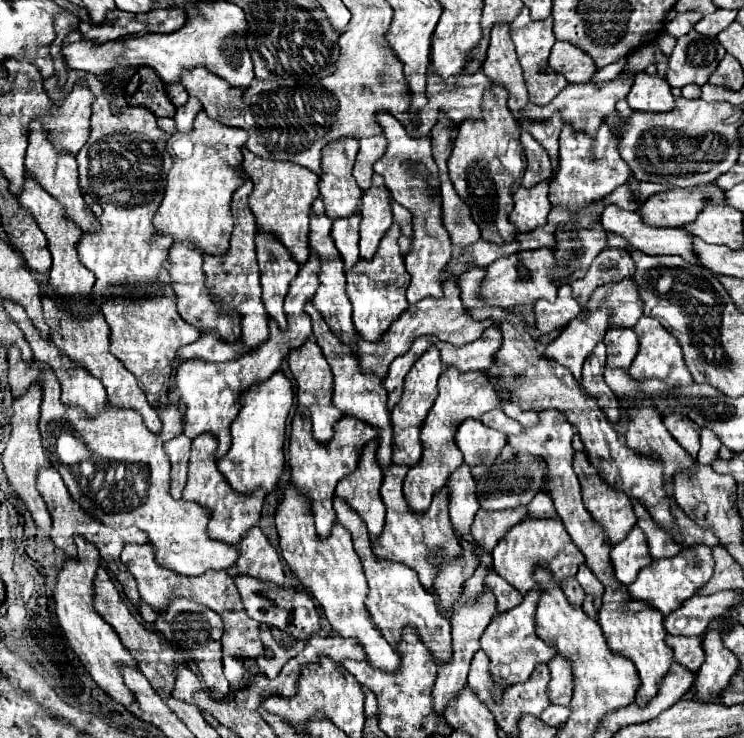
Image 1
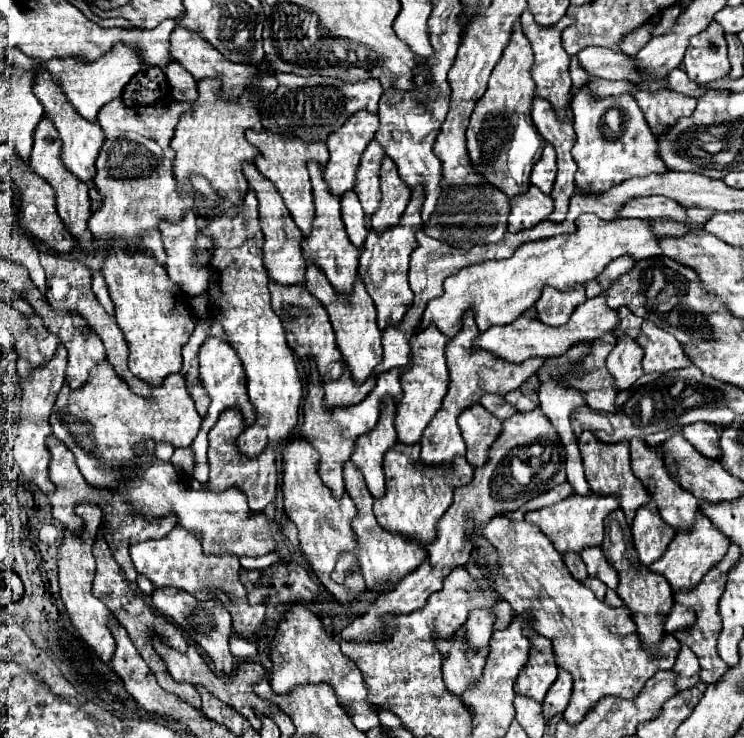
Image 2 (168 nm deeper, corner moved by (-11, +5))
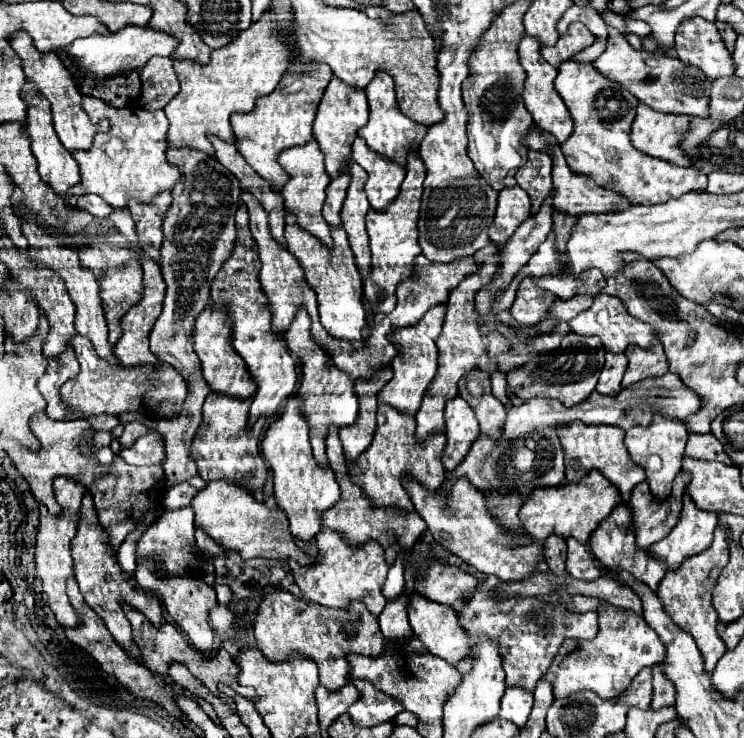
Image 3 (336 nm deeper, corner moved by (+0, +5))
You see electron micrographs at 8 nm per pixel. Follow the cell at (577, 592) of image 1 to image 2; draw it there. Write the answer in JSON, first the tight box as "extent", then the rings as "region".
{"extent":[564,553,588,581],"region":[[[566,553],[566,555],[564,555],[564,561],[566,561],[566,567],[568,567],[568,571],[572,573],[572,577],[574,577],[576,581],[584,581],[584,579],[588,577],[588,573],[586,573],[586,569],[584,569],[584,561],[580,559],[580,555],[576,555],[576,553]]]}

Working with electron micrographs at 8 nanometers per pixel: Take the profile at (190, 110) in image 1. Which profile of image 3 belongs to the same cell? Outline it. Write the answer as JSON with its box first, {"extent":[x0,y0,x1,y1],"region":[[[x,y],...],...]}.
{"extent":[69,97,179,209],"region":[[[83,97],[83,109],[87,111],[93,123],[109,121],[109,131],[99,131],[93,139],[89,151],[73,151],[73,157],[79,163],[81,181],[69,197],[83,193],[97,193],[113,209],[127,209],[129,199],[141,203],[151,203],[159,193],[173,191],[173,185],[179,181],[177,167],[167,163],[167,117],[161,109],[147,111],[143,107],[123,107],[115,109],[95,97]]]}

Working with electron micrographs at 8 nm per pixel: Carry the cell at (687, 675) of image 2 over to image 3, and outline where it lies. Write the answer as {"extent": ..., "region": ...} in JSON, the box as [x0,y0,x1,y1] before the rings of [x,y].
{"extent":[651,663,675,707],"region":[[[663,663],[653,665],[653,703],[651,707],[665,707],[665,705],[675,705],[675,685],[665,677],[663,673]]]}

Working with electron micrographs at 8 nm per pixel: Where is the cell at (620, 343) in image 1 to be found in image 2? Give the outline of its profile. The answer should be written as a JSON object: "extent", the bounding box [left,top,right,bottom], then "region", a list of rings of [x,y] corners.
{"extent":[608,337,644,391],"region":[[[622,337],[612,353],[608,355],[608,371],[614,379],[614,387],[618,391],[624,391],[632,387],[632,383],[644,373],[642,371],[642,349],[638,343],[630,337]]]}

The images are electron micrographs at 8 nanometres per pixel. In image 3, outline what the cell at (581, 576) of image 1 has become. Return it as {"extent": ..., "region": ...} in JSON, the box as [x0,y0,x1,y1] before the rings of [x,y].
{"extent":[567,537,601,581],"region":[[[573,537],[567,539],[567,573],[575,579],[583,579],[583,581],[593,581],[597,577],[601,577],[601,567],[595,559],[595,555],[591,553],[591,549],[587,545],[581,545],[579,541],[575,541]]]}

